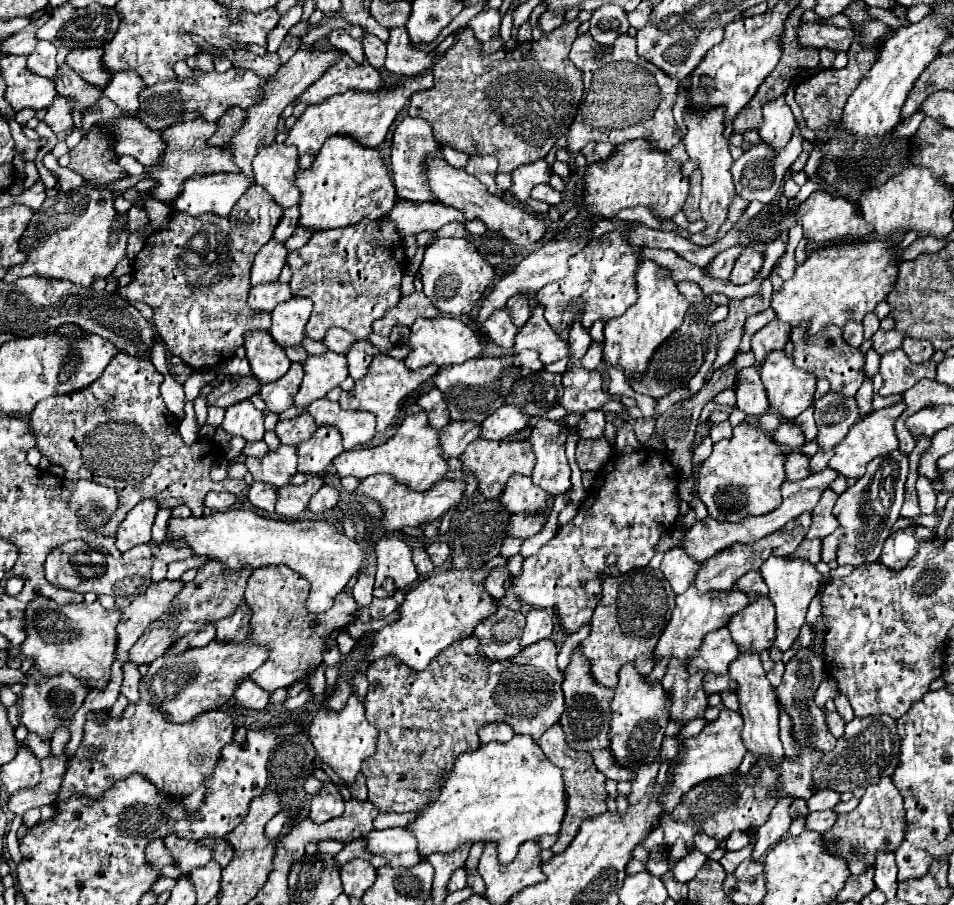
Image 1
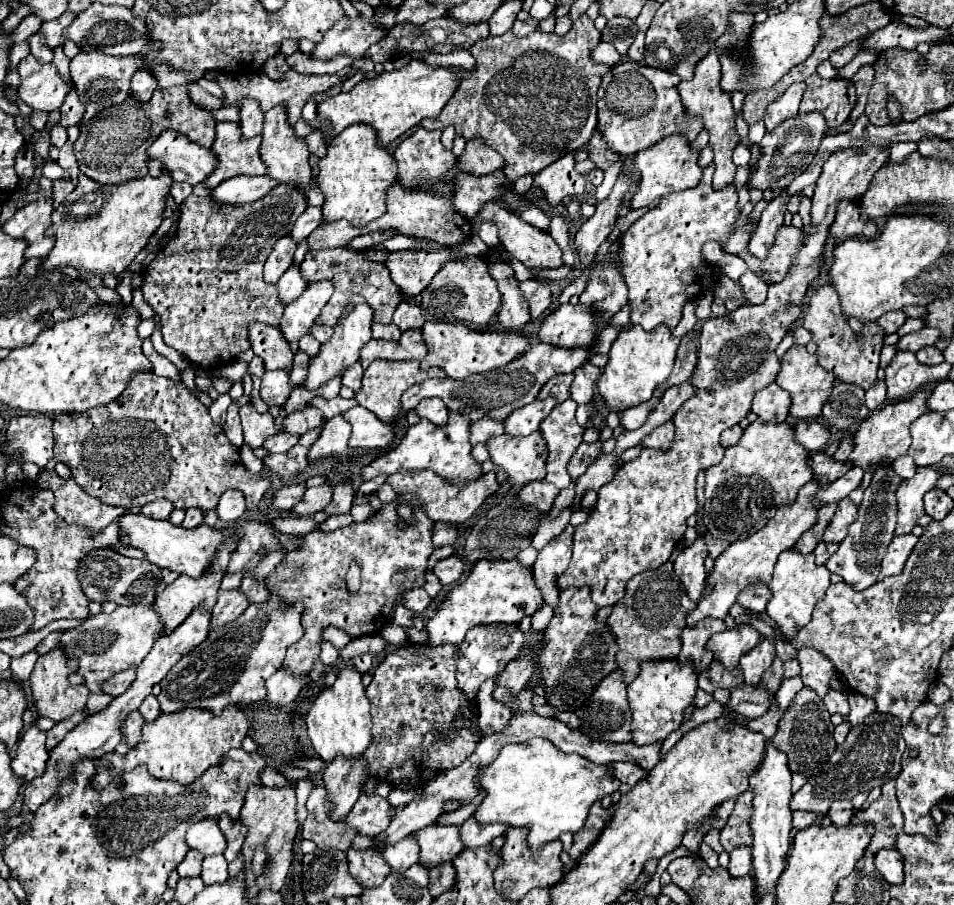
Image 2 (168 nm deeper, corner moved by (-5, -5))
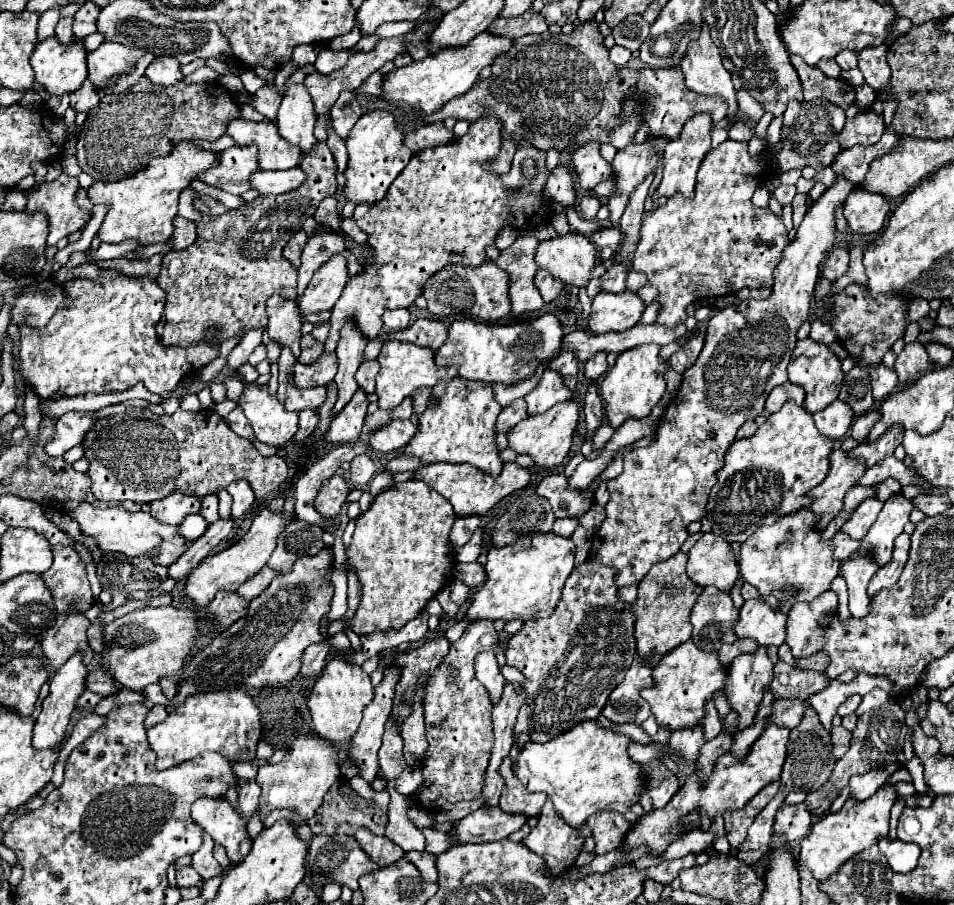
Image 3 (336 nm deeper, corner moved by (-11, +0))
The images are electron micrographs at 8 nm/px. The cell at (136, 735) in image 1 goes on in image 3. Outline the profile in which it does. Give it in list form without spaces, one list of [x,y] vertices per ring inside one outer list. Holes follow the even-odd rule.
[[[209,691],[191,695],[175,707],[163,723],[149,729],[149,745],[157,753],[155,769],[185,763],[203,751],[217,751],[229,761],[253,761],[261,739],[261,717],[255,701],[245,691]]]

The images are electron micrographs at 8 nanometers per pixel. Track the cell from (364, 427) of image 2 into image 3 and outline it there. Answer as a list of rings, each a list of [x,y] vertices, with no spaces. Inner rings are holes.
[[[395,421],[379,431],[375,431],[369,439],[371,447],[383,453],[389,451],[401,451],[401,447],[407,447],[407,443],[413,439],[413,435],[417,433],[417,425],[413,425],[411,421]]]

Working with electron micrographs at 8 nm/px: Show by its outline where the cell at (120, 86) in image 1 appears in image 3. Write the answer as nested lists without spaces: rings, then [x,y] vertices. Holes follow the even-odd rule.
[[[157,57],[155,63],[151,63],[145,71],[145,77],[157,85],[175,85],[179,81],[183,81],[183,73],[181,73],[181,65],[177,59],[171,57]]]

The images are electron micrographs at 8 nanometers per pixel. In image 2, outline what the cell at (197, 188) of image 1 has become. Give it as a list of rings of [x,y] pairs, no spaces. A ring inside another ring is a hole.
[[[235,176],[221,182],[217,188],[211,190],[211,200],[217,208],[255,202],[263,198],[269,190],[277,186],[277,180],[269,176]]]

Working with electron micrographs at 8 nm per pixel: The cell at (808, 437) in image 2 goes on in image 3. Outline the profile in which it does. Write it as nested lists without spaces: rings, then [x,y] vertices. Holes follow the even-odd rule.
[[[835,401],[835,403],[827,405],[823,411],[813,415],[813,421],[815,421],[817,429],[833,441],[839,441],[839,439],[845,437],[853,419],[855,419],[855,413],[843,401]]]

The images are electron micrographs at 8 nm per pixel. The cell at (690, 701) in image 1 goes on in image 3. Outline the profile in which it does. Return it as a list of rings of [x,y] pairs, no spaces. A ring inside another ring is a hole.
[[[705,587],[701,597],[697,599],[697,605],[691,613],[691,625],[693,625],[693,643],[703,651],[717,651],[721,645],[731,643],[737,639],[733,627],[739,621],[739,609],[733,605],[729,593],[721,593],[715,587]]]

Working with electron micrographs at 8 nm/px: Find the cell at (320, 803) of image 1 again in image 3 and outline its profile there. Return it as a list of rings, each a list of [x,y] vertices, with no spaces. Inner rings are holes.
[[[385,667],[383,681],[375,687],[375,697],[363,711],[363,721],[355,733],[349,749],[349,757],[361,767],[361,777],[371,783],[375,779],[379,761],[377,751],[381,747],[383,725],[391,715],[391,703],[395,697],[395,683],[399,683],[399,671],[395,667]]]

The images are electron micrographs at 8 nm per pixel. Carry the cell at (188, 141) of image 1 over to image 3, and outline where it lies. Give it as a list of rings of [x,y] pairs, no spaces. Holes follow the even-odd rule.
[[[235,119],[227,127],[227,135],[231,135],[237,145],[255,143],[259,147],[259,167],[261,169],[273,169],[273,171],[275,169],[293,169],[301,163],[303,151],[299,151],[299,147],[295,147],[295,145],[287,143],[283,137],[279,137],[279,131],[277,131],[275,123],[255,123],[255,121]]]

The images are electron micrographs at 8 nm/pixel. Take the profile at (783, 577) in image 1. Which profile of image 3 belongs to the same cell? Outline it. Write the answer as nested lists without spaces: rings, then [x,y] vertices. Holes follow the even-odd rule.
[[[809,509],[797,511],[795,515],[785,515],[777,519],[771,527],[759,527],[751,539],[741,543],[739,549],[739,571],[747,583],[759,589],[761,597],[767,599],[773,607],[779,603],[771,593],[773,589],[795,589],[797,597],[781,605],[783,611],[789,611],[797,601],[813,601],[823,591],[829,589],[831,581],[839,575],[841,561],[833,557],[833,543],[821,539],[821,531],[815,527],[815,515]]]

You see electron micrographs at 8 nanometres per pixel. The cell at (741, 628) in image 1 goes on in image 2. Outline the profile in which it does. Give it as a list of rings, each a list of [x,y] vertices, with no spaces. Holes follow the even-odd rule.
[[[761,638],[761,642],[749,650],[743,658],[741,658],[741,672],[745,678],[745,684],[759,684],[763,672],[771,666],[775,658],[775,644],[771,638]]]

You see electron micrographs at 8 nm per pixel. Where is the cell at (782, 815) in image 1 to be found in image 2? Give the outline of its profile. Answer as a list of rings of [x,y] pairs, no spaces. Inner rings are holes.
[[[873,712],[867,716],[865,724],[853,726],[847,734],[847,740],[837,746],[835,754],[829,758],[827,768],[811,776],[807,784],[793,794],[791,810],[815,810],[827,812],[833,800],[851,800],[859,792],[879,788],[901,772],[901,756],[905,752],[905,740],[901,736],[901,722],[891,714]]]

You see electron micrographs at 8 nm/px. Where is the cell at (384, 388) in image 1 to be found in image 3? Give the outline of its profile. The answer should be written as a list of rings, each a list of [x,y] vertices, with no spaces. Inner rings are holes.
[[[389,341],[383,345],[379,353],[381,371],[377,375],[377,389],[379,395],[379,407],[381,409],[395,409],[405,397],[409,397],[419,387],[433,387],[443,373],[443,379],[451,379],[457,375],[457,367],[443,367],[443,371],[433,361],[435,351],[427,347],[419,347],[413,343],[401,343],[401,341]]]

